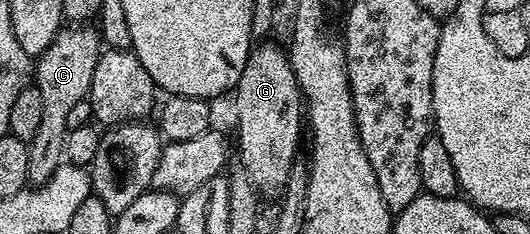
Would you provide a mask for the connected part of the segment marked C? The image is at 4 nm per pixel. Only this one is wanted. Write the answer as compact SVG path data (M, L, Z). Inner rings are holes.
M92 25L65 26L50 41L50 49L38 56L34 63L34 86L42 93L42 122L38 133L34 133L28 144L28 181L32 185L43 185L65 158L64 138L69 129L66 120L78 101L88 98L88 90L94 81L94 65L98 65L102 54L100 32Z

